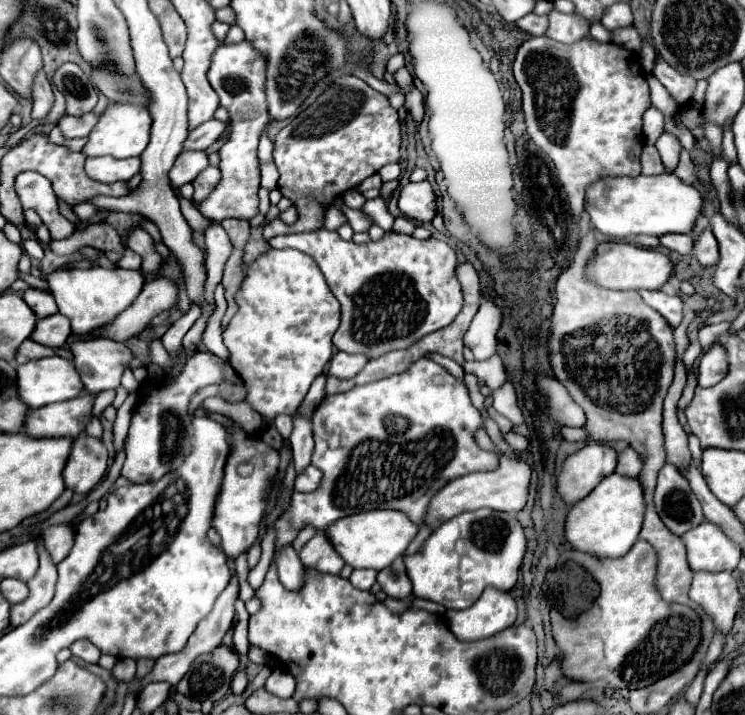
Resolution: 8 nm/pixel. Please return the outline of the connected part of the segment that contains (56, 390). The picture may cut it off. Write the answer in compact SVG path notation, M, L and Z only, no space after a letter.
M52 355L52 357L36 359L18 367L18 393L30 409L38 409L38 407L58 403L58 401L68 401L72 397L78 397L82 389L84 385L80 381L80 375L76 373L74 363L66 357Z

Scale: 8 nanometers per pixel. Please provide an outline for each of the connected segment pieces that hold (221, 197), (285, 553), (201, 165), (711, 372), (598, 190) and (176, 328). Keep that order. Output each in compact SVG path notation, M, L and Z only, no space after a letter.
M246 41L240 45L220 45L208 69L208 83L218 93L220 107L228 109L232 123L230 137L220 149L222 179L214 193L210 193L208 199L196 208L204 217L218 222L236 217L250 221L258 213L258 137L268 123L268 111L264 105L264 57L260 57L260 53L256 53Z
M292 547L282 549L276 555L276 565L278 565L278 575L282 585L288 591L298 591L304 585L304 565L300 565L300 559Z
M192 151L192 153L182 153L174 167L170 169L170 181L172 185L180 187L184 183L192 183L198 173L202 173L208 167L208 155L206 151Z
M714 345L702 359L698 365L698 385L700 387L712 387L720 381L720 377L724 377L724 373L728 371L728 363L724 357L724 347L722 345Z
M674 173L604 177L586 189L586 211L590 213L592 225L608 237L630 239L640 233L654 237L666 233L690 235L696 219L702 215L702 195L696 187L684 183Z
M192 305L192 309L180 317L164 335L162 335L162 345L170 355L178 355L180 347L182 347L182 337L186 335L186 331L192 327L192 323L200 317L200 307Z

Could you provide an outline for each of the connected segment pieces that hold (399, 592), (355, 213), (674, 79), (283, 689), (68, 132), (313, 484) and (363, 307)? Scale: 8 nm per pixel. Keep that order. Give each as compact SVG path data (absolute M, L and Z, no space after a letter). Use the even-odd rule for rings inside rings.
M398 557L390 567L378 571L378 583L390 597L396 597L396 599L408 597L412 593L412 583L406 575L404 557Z
M342 197L337 198L333 205L338 206L344 215L346 215L346 219L348 219L348 223L350 223L350 227L358 233L358 231L368 231L368 227L370 227L370 219L366 219L366 215L361 210L355 210L347 207L342 199Z
M662 57L656 59L656 67L652 73L668 89L668 93L676 99L676 103L688 103L690 101L690 95L696 87L696 81L692 77L676 73L676 69L672 69L666 61L662 61Z
M274 669L272 675L266 679L266 691L270 691L272 695L280 695L280 697L290 697L294 693L296 681L292 681L292 677L288 673L284 673L284 669Z
M86 113L82 117L62 117L56 127L62 131L62 135L66 139L74 139L74 137L86 137L88 129L92 129L92 125L96 125L96 115L94 113Z
M310 465L300 477L296 477L294 489L296 489L296 491L302 491L302 493L310 493L310 491L316 491L316 489L318 489L320 481L322 481L320 469L316 469L316 467Z
M316 229L294 235L280 235L268 241L272 249L298 249L310 255L320 267L326 285L342 305L342 323L334 333L334 347L346 353L368 353L368 357L380 357L392 349L408 349L418 339L428 333L434 333L454 321L462 309L460 283L456 281L456 253L454 249L440 239L430 237L428 241L414 239L412 235L400 235L388 231L382 241L370 241L366 245L356 245L344 241L336 231Z

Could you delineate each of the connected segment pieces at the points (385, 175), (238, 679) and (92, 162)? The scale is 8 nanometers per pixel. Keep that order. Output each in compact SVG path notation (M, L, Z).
M398 163L384 165L384 169L380 169L378 173L380 173L380 177L382 177L384 183L386 183L386 181L394 181L394 179L400 177L400 165L398 165Z
M240 669L240 671L234 675L234 681L232 681L232 693L234 693L234 695L242 695L244 689L246 689L246 685L248 685L248 677L246 677L246 673Z
M92 157L86 159L86 173L104 183L114 181L126 181L134 177L140 171L140 157L128 157L128 159L112 159L112 157Z

